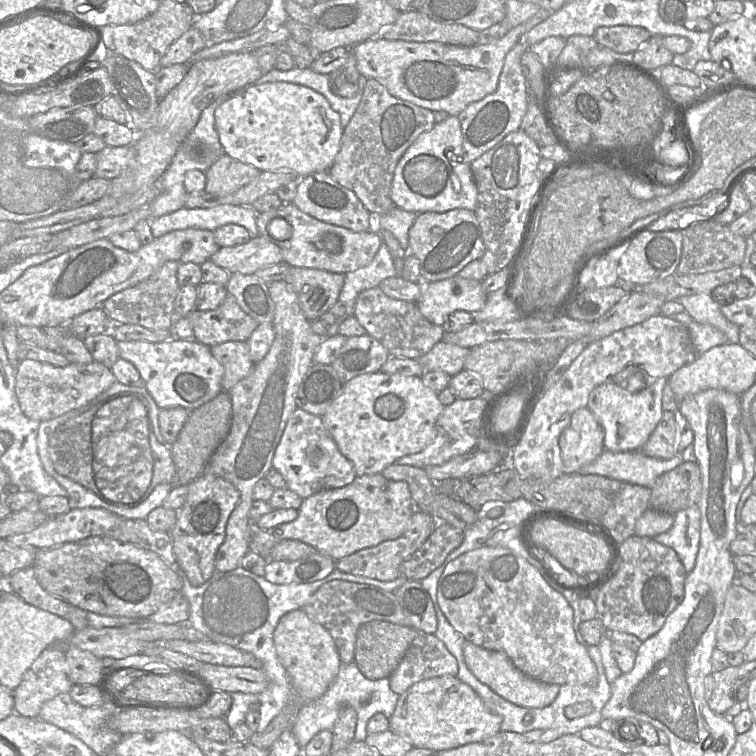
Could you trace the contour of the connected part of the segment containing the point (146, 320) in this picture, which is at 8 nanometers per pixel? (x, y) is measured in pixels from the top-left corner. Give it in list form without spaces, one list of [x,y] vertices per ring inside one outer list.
[[[168,261],[140,283],[106,299],[102,307],[112,324],[134,324],[158,332],[172,332],[175,321],[175,298],[179,290],[177,270],[180,262]]]

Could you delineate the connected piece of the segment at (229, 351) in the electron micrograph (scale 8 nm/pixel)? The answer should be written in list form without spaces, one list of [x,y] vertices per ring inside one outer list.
[[[246,341],[224,342],[210,347],[210,351],[224,368],[221,382],[224,391],[231,390],[247,377],[255,366]]]

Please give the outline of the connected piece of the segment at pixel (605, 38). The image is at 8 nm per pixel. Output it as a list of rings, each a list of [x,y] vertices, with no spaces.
[[[618,25],[599,27],[594,38],[599,46],[610,48],[620,54],[630,54],[639,50],[652,37],[645,28]]]

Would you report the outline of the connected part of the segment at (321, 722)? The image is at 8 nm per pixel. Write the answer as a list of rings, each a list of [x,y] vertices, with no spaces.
[[[355,662],[350,664],[341,664],[338,675],[327,692],[319,699],[307,703],[300,707],[292,727],[293,734],[298,744],[305,748],[311,739],[323,730],[333,729],[340,709],[349,705],[357,713],[357,724],[355,738],[357,741],[365,741],[368,735],[367,724],[369,719],[377,714],[383,713],[390,719],[394,713],[398,698],[400,695],[390,688],[389,678],[371,680],[366,678]]]

